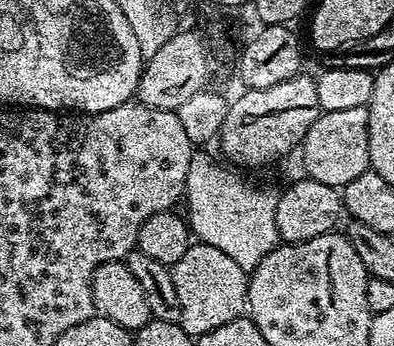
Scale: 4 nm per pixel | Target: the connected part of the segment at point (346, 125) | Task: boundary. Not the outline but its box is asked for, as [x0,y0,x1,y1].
[298,107,369,190]

